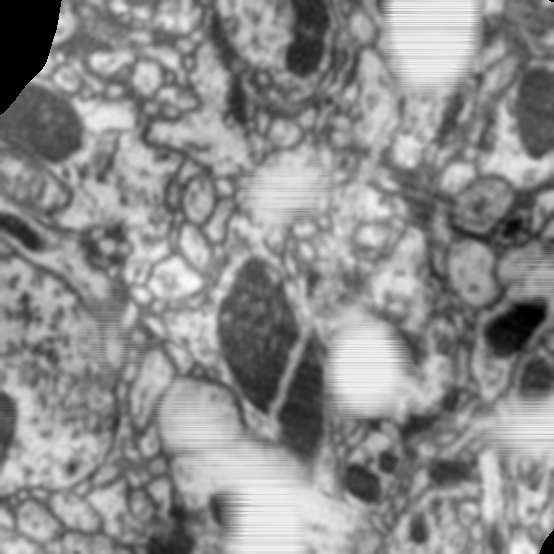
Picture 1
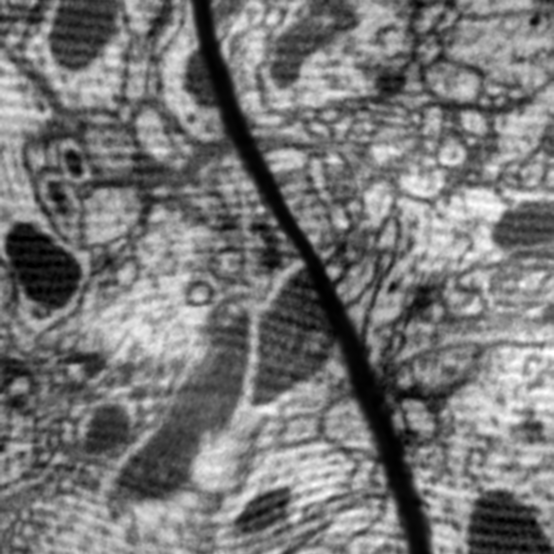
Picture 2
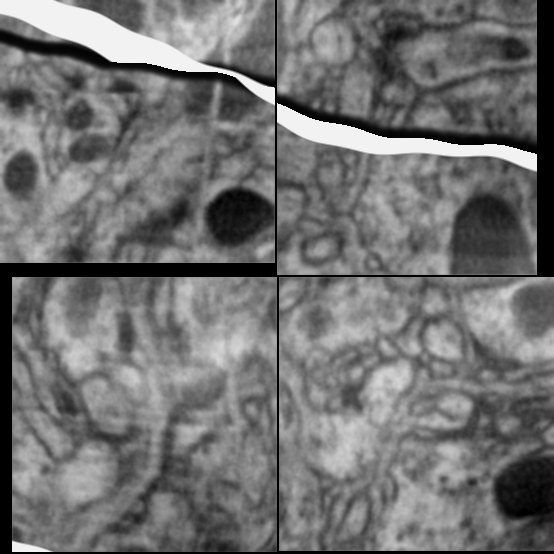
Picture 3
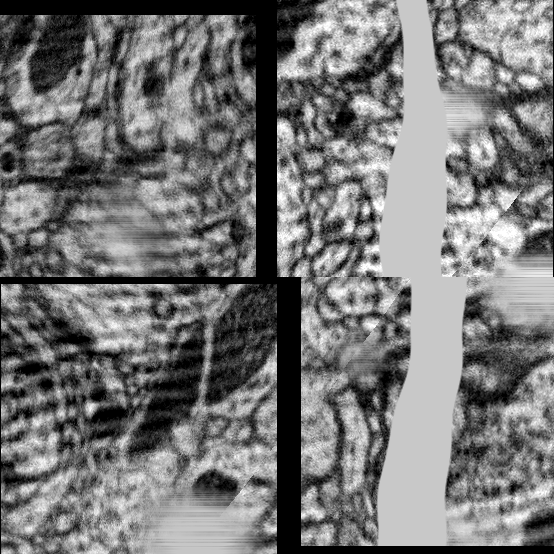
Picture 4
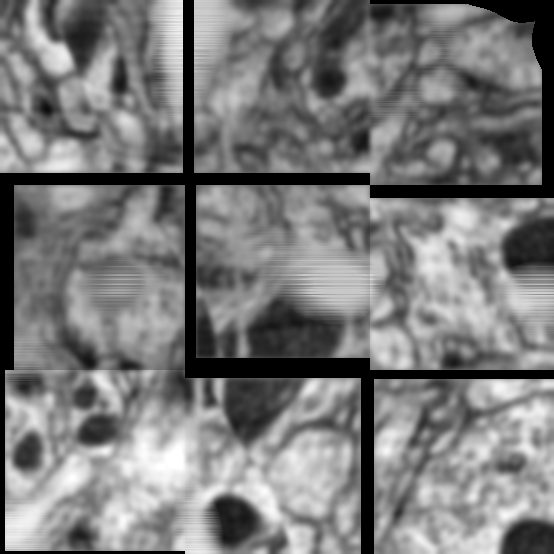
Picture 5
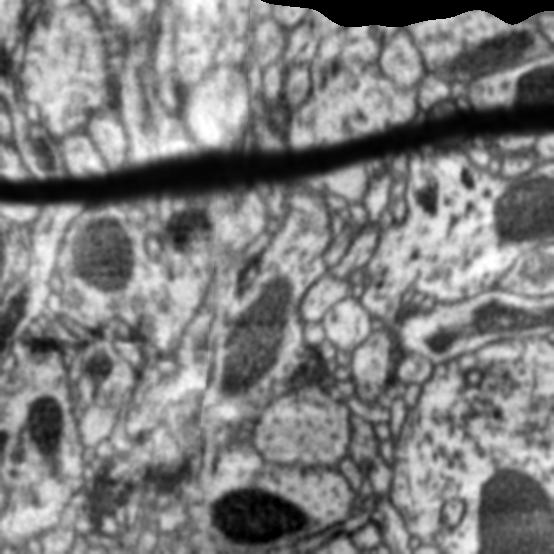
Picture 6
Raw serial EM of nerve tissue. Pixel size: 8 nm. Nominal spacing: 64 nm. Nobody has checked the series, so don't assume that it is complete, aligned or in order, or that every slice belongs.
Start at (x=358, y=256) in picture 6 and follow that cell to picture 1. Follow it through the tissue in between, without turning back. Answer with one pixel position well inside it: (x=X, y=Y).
(x=199, y=197)

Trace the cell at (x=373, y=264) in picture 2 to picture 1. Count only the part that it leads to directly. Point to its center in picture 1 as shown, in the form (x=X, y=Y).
(x=192, y=244)

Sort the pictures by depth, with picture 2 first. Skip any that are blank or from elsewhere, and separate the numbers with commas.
2, 4, 1, 5, 3, 6

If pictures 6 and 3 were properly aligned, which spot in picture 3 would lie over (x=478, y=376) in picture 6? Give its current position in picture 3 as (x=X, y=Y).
(x=467, y=109)

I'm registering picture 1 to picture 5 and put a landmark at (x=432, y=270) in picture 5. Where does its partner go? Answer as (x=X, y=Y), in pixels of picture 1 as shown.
(x=148, y=186)

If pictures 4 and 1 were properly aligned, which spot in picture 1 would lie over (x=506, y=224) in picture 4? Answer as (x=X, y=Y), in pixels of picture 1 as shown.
(x=98, y=108)

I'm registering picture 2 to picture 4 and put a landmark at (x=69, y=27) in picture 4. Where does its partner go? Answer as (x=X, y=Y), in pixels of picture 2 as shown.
(x=93, y=7)

